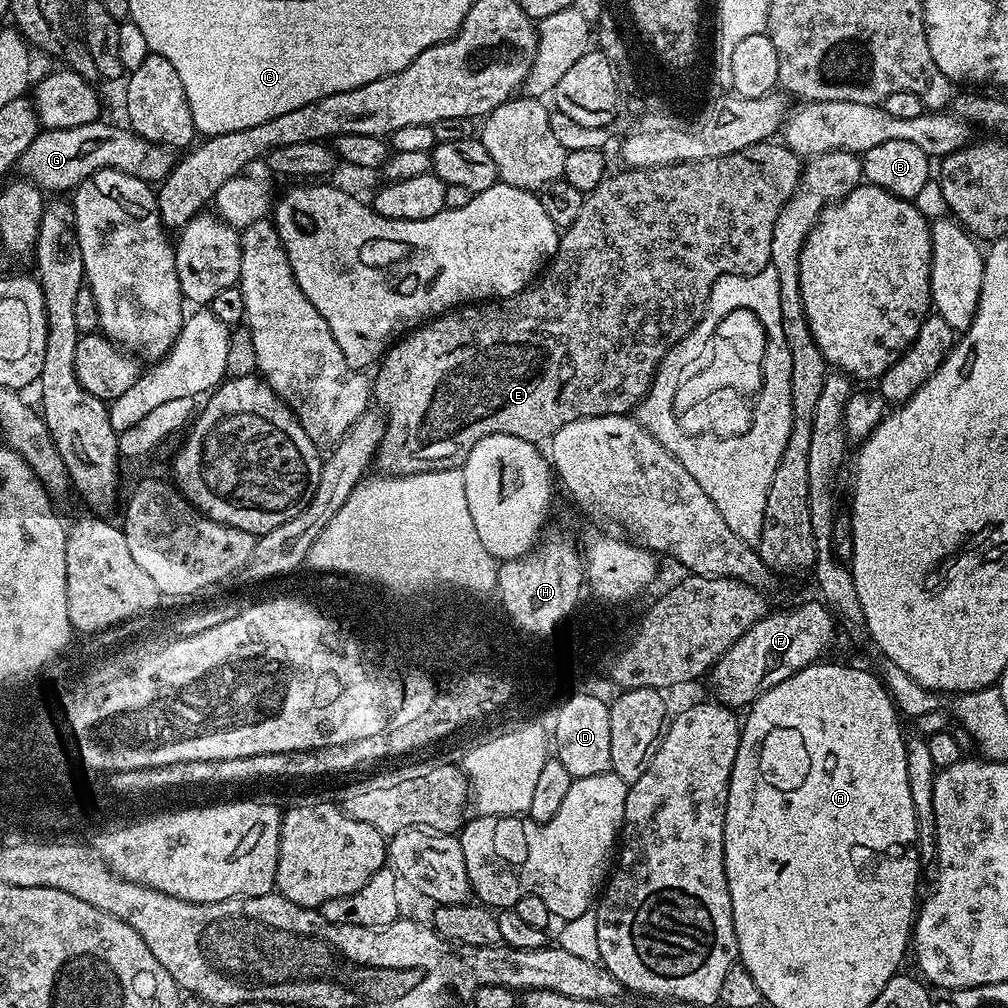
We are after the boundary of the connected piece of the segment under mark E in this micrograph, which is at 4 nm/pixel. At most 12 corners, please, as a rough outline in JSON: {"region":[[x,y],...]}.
{"region":[[783,142],[605,175],[375,369],[389,477],[629,415],[771,265]]}

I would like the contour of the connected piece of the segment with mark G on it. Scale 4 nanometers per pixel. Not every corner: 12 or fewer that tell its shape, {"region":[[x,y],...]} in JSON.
{"region":[[127,126],[41,130],[18,168],[45,193],[113,168],[168,177],[173,149]]}

